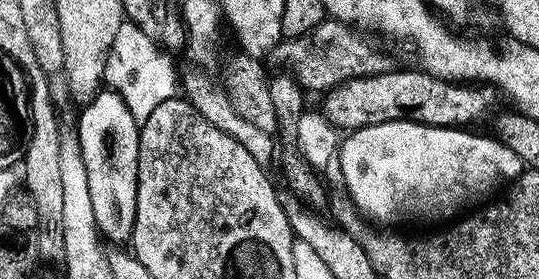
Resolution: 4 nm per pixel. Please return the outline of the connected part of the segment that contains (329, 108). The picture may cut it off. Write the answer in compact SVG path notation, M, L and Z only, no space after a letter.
M401 67L385 74L343 82L324 94L321 112L339 130L350 133L374 124L392 123L394 120L467 129L472 126L474 119L487 114L490 116L496 110L497 95L490 86L472 85L467 81L449 82L421 69L414 70Z

